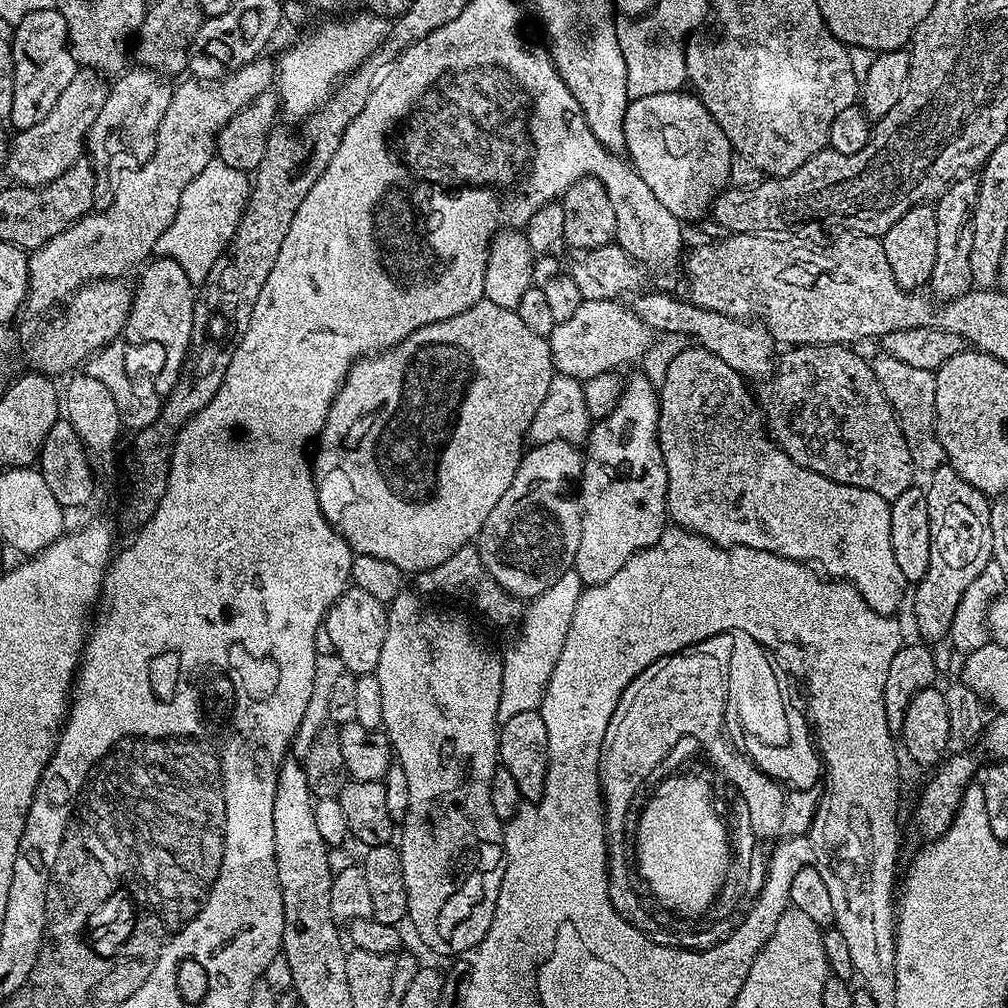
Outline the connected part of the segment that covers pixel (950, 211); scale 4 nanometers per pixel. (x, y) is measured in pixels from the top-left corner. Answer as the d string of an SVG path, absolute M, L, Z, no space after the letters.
M975 175L962 176L959 180L955 180L935 201L938 251L934 253L934 270L932 271L930 288L933 288L931 291L941 301L953 300L955 296L961 296L963 292L967 292L973 287L970 274L970 245L974 234L972 215L977 194L977 177Z

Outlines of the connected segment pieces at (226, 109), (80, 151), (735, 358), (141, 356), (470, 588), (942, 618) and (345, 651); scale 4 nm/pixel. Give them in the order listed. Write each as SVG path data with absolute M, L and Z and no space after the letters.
M265 58L251 60L237 72L231 72L221 80L201 82L195 78L188 78L185 84L172 88L170 106L166 106L166 114L162 114L162 122L158 122L156 131L156 145L154 154L147 162L133 167L120 180L120 185L111 193L112 201L104 209L93 210L81 220L75 220L70 227L62 230L54 238L48 240L41 248L35 249L28 257L28 299L27 311L44 312L47 308L55 309L63 305L69 297L84 284L103 277L123 277L132 267L143 265L156 252L158 238L170 226L174 214L178 214L178 202L182 202L182 190L206 170L208 163L216 156L216 136L246 106L255 96L269 91L273 87L278 75L278 68Z
M95 70L77 71L76 77L62 90L58 102L54 102L54 110L38 122L38 126L17 131L8 149L6 171L13 176L20 186L39 186L49 184L54 178L61 176L76 160L86 152L86 137L90 126L94 126L94 118L102 114L102 106L108 97L109 81Z
M641 289L626 291L620 297L620 301L632 312L638 314L644 324L653 331L680 332L691 339L698 338L697 343L701 347L716 354L731 369L748 378L760 375L763 377L773 371L776 361L776 349L774 350L776 341L764 324L756 320L718 314L717 311L706 311L692 301L684 298L680 300L672 296L673 293L664 290L644 291Z
M117 338L111 344L98 349L82 365L83 375L98 378L114 398L120 411L120 418L125 429L137 430L148 428L158 418L162 398L156 389L156 372L152 360L143 352L140 344L129 344L123 338Z
M469 546L450 554L446 562L441 562L439 566L434 566L425 572L415 573L415 591L420 594L437 592L440 596L453 596L456 600L469 600L472 608L476 612L481 612L492 624L512 624L515 625L522 616L522 604L517 597L512 596L486 570L486 566L480 557L480 549L476 546Z
M950 466L936 469L935 472L931 473L929 480L932 481L926 484L926 491L928 493L928 505L930 506L930 566L926 570L923 578L915 585L916 593L914 593L914 588L910 596L910 604L912 600L912 616L916 619L916 628L925 636L921 637L925 641L933 642L932 640L940 640L942 638L944 640L949 635L951 624L954 622L956 607L962 600L962 596L966 593L966 588L985 569L986 564L992 560L992 539L990 538L990 510L992 509L992 504L990 503L989 497L979 492L974 486L970 486L970 482L966 482L966 478L962 478L962 474L958 474Z
M349 586L327 610L322 627L329 632L333 652L342 658L344 671L353 676L370 676L375 673L378 658L382 654L382 642L386 642L388 610L378 598L366 594L366 590Z

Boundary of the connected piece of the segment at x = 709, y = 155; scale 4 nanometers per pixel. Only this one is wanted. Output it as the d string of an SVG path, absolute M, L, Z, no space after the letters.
M687 91L633 99L628 105L624 119L624 152L631 167L636 169L642 182L650 186L654 198L658 198L658 202L662 202L662 206L666 206L666 210L670 210L670 214L674 214L681 222L696 220L703 212L705 215L711 209L716 195L724 191L729 183L734 155L732 144L726 138L726 134L722 134L722 126L714 122L710 110L706 110L700 97Z

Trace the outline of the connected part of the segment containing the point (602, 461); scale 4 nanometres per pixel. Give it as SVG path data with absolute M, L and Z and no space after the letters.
M637 374L637 376L632 376L629 380L625 379L623 381L621 394L614 408L610 410L604 420L595 421L588 430L588 439L582 448L584 468L580 472L578 481L578 499L580 501L580 517L582 518L582 538L578 542L578 554L576 555L574 565L574 569L584 586L604 584L606 578L614 578L614 574L618 574L618 570L622 570L622 566L626 566L626 562L631 556L638 554L644 548L654 546L654 542L658 542L658 538L664 532L666 527L666 513L668 510L668 475L666 474L666 462L662 458L662 450L660 449L659 431L660 397L658 395L658 388L652 385L643 374Z

